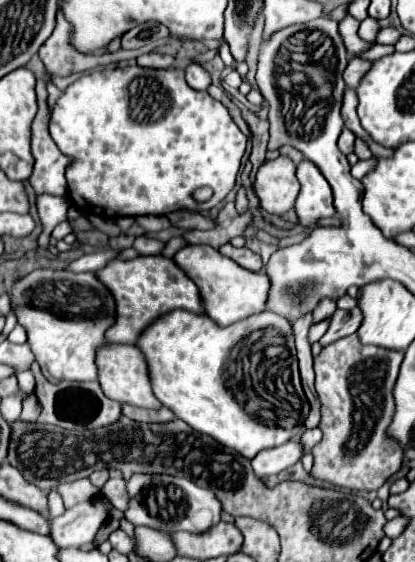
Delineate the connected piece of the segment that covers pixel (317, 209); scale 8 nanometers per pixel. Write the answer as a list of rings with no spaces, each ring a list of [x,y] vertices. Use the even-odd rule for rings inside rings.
[[[303,159],[297,165],[297,179],[301,183],[301,191],[295,203],[295,211],[301,225],[315,227],[317,219],[335,215],[331,187],[315,163]]]

